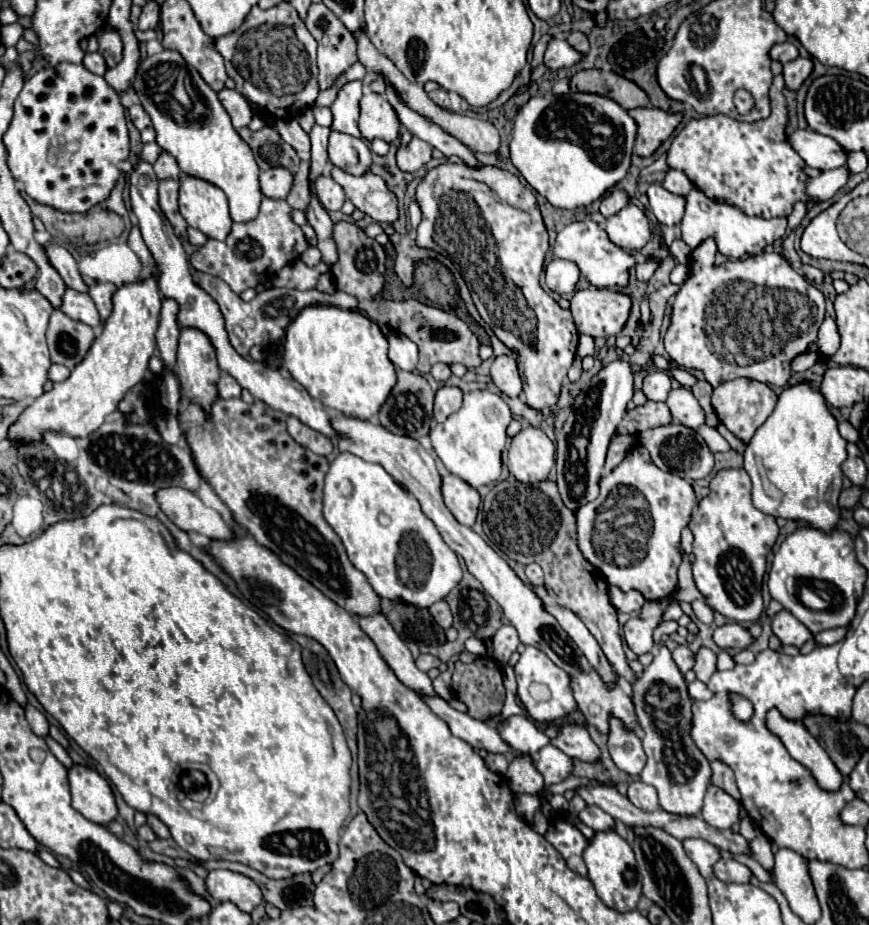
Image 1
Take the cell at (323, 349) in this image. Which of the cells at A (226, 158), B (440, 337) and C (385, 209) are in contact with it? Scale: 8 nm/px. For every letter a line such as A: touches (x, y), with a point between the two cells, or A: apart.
A: apart
B: touches (370, 319)
C: apart

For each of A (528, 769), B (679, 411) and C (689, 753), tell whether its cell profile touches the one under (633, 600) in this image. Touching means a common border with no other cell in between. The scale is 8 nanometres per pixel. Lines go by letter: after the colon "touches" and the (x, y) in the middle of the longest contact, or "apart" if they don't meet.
A: apart
B: apart
C: apart

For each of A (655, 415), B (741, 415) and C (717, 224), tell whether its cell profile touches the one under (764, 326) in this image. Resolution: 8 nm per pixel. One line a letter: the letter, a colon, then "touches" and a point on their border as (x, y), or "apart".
A: apart
B: touches (745, 377)
C: touches (745, 256)

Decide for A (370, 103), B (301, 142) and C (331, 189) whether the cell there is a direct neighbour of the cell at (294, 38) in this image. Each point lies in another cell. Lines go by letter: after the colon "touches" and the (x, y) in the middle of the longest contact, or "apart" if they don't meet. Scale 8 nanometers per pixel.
A: apart
B: touches (286, 118)
C: apart

